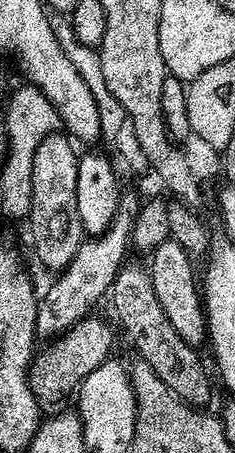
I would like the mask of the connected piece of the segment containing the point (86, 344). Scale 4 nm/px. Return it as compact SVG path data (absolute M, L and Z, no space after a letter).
M90 318L81 320L46 352L38 351L31 369L31 383L37 399L42 402L61 400L78 391L81 383L99 365L114 355L113 328L105 320Z

